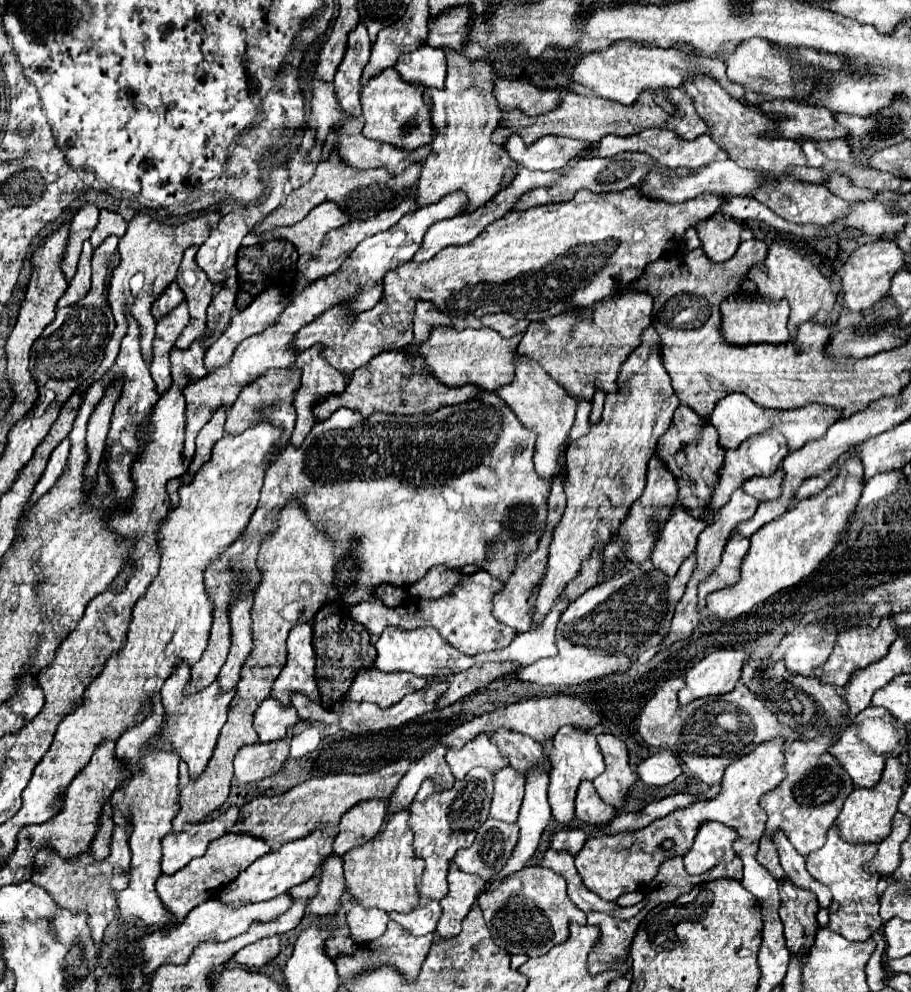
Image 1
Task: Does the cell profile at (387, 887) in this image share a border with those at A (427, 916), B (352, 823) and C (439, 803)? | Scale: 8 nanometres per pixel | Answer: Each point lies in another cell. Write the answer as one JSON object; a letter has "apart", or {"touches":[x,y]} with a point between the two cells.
{"A":{"touches":[403,912]},"B":{"touches":[367,840]},"C":{"touches":[416,855]}}

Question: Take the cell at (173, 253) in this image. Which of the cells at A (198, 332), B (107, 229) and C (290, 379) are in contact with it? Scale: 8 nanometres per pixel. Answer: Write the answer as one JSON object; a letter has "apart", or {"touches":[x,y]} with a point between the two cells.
{"A":{"touches":[181,259]},"B":{"touches":[126,228]},"C":"apart"}

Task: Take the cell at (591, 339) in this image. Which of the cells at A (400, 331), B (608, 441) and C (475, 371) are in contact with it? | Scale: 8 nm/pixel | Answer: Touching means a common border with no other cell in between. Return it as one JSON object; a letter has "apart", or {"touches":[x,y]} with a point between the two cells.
{"A":{"touches":[602,299]},"B":{"touches":[625,361]},"C":{"touches":[518,344]}}

